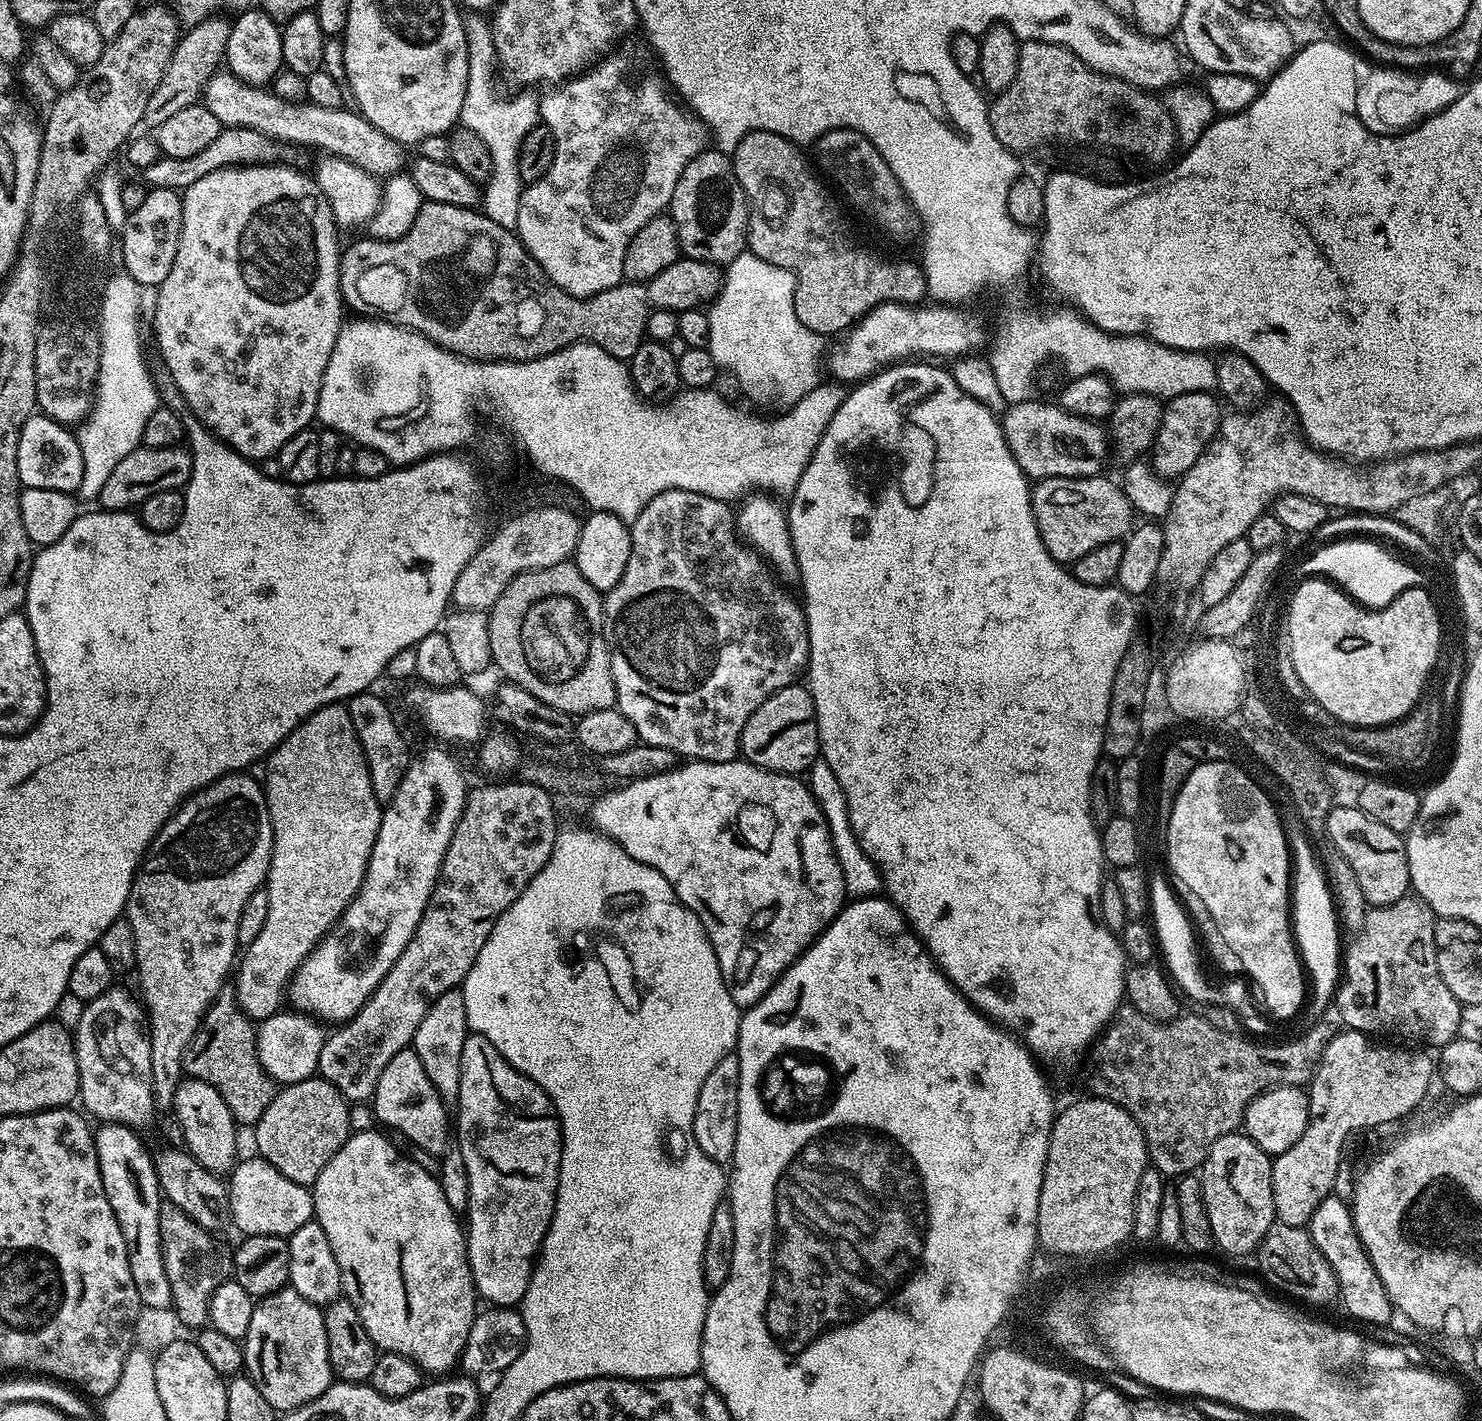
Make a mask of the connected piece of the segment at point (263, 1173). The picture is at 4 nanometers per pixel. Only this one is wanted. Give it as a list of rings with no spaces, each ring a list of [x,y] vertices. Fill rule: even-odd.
[[[259,1156],[242,1160],[233,1167],[227,1185],[229,1217],[241,1235],[286,1238],[313,1219],[312,1193],[305,1185],[291,1182]]]

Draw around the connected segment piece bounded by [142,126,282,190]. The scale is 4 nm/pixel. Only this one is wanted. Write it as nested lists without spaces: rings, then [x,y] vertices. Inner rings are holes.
[[[221,127],[218,138],[209,142],[199,154],[191,158],[170,158],[161,155],[160,159],[148,168],[143,169],[142,176],[149,180],[152,188],[175,188],[183,190],[194,186],[198,178],[206,178],[206,174],[214,174],[214,170],[235,168],[237,166],[251,166],[254,164],[274,164],[281,159],[281,141],[273,136],[259,132],[254,128]]]

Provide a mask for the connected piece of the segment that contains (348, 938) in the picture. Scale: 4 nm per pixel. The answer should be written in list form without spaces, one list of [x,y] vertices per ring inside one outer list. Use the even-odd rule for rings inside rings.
[[[432,748],[409,763],[394,798],[387,801],[383,809],[378,838],[374,842],[366,878],[358,894],[346,906],[332,931],[317,944],[292,975],[286,996],[290,1004],[292,1000],[291,1007],[295,1011],[303,1012],[320,1022],[347,1022],[372,997],[372,991],[382,982],[390,966],[394,966],[415,934],[426,906],[432,902],[432,891],[440,879],[440,868],[444,864],[456,823],[464,812],[465,799],[464,776],[459,766],[442,749]]]

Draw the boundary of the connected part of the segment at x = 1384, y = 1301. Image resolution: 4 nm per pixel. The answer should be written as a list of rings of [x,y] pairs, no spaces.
[[[1333,1194],[1327,1196],[1314,1210],[1310,1222],[1306,1225],[1306,1231],[1312,1235],[1314,1246],[1326,1258],[1326,1262],[1334,1270],[1336,1275],[1336,1287],[1338,1289],[1339,1303],[1344,1303],[1344,1308],[1356,1320],[1361,1320],[1365,1326],[1387,1325],[1391,1316],[1394,1316],[1392,1299],[1386,1294],[1386,1286],[1382,1284],[1382,1278],[1378,1276],[1378,1270],[1370,1262],[1366,1250],[1356,1233],[1356,1227],[1352,1221],[1352,1209],[1349,1201],[1341,1200]]]

